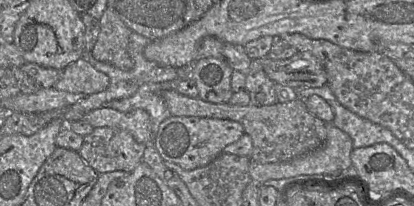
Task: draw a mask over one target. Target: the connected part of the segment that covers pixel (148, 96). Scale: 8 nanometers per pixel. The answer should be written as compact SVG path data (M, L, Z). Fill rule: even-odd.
M176 81L171 82L161 82L161 83L154 83L154 82L147 82L141 85L138 90L131 96L127 98L122 99L116 99L108 102L107 107L114 108L116 110L119 110L121 112L127 112L134 109L144 109L146 110L151 118L153 123L153 145L154 145L154 138L158 132L160 124L170 117L170 112L167 108L167 105L164 101L164 98L162 97L162 91L169 90L169 89L175 89L175 83Z

